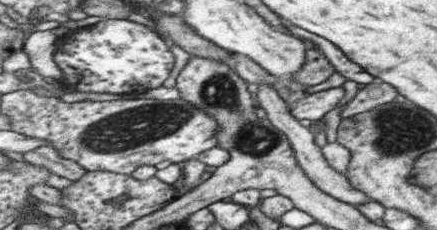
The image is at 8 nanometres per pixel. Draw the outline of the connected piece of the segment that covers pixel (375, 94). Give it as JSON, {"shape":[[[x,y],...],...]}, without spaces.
{"shape":[[[372,83],[359,86],[354,98],[351,99],[345,108],[341,110],[340,117],[348,118],[349,116],[363,113],[374,109],[378,105],[385,105],[397,97],[395,89],[387,83]]]}

